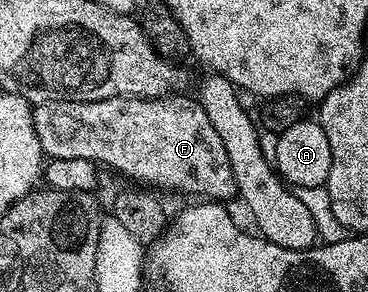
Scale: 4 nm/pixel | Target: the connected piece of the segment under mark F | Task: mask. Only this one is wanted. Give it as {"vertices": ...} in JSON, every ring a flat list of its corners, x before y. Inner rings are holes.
{"vertices":[[172,95,169,97,110,97,109,99,101,99,100,101,49,101,39,103,34,106,35,114,33,115,33,127,37,131,37,139,41,143,44,154,51,159,89,159,98,163,100,166,108,165,111,169,116,169,119,173,125,173,129,177,133,177,134,182,147,183,143,181,152,181,155,185,160,185,163,189,176,189,179,193,192,193,192,198,206,199,211,203,227,203,230,197,236,196,235,180,233,179,233,167,229,167,229,155,225,151,224,145,221,143,217,130,213,127,213,123,209,123,209,115,205,115,205,111,200,107,198,100,194,96,179,97,180,95]]}

